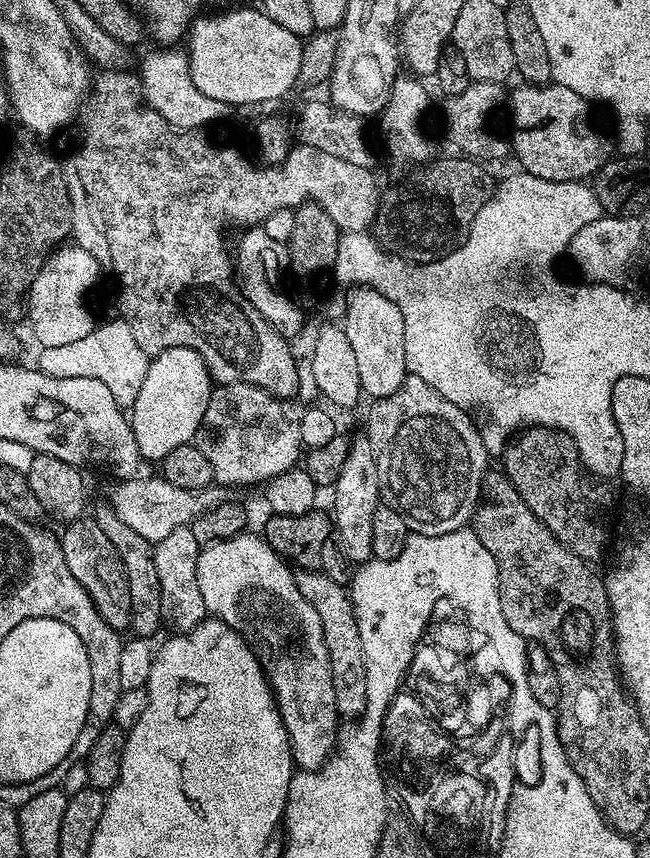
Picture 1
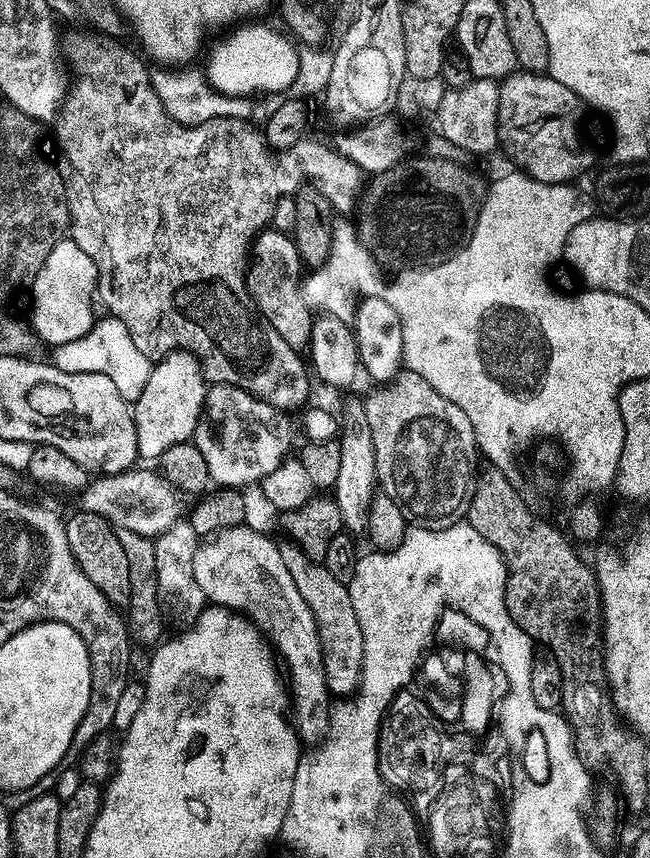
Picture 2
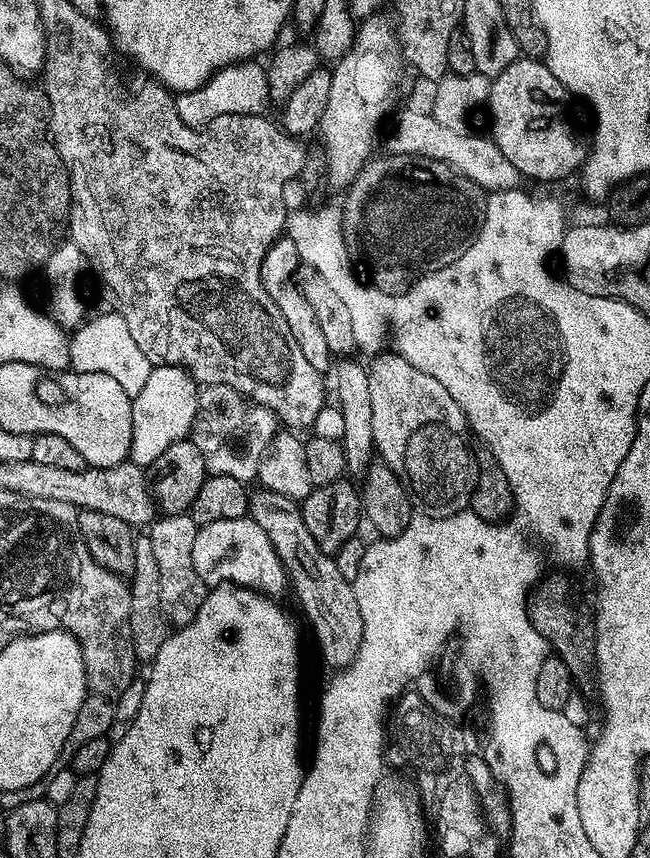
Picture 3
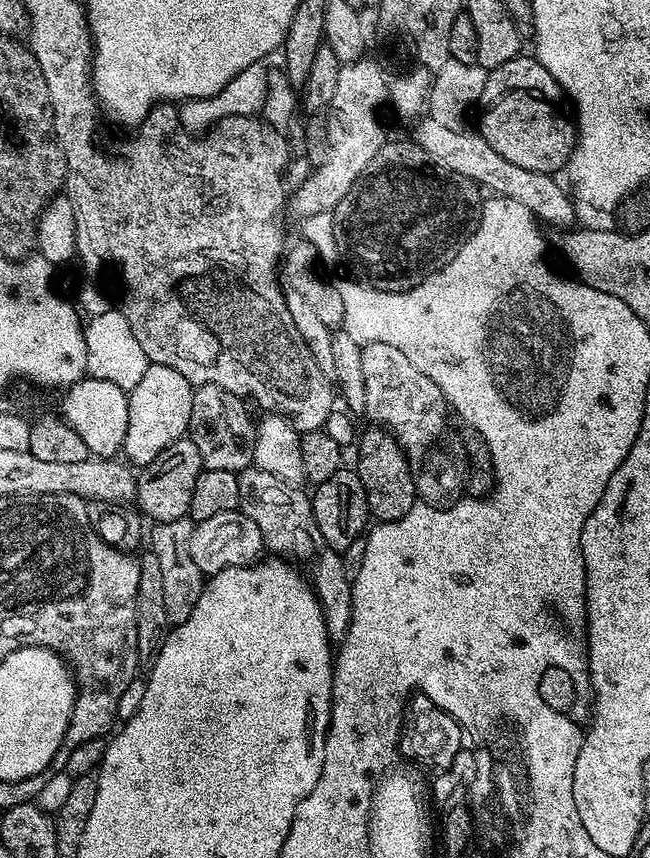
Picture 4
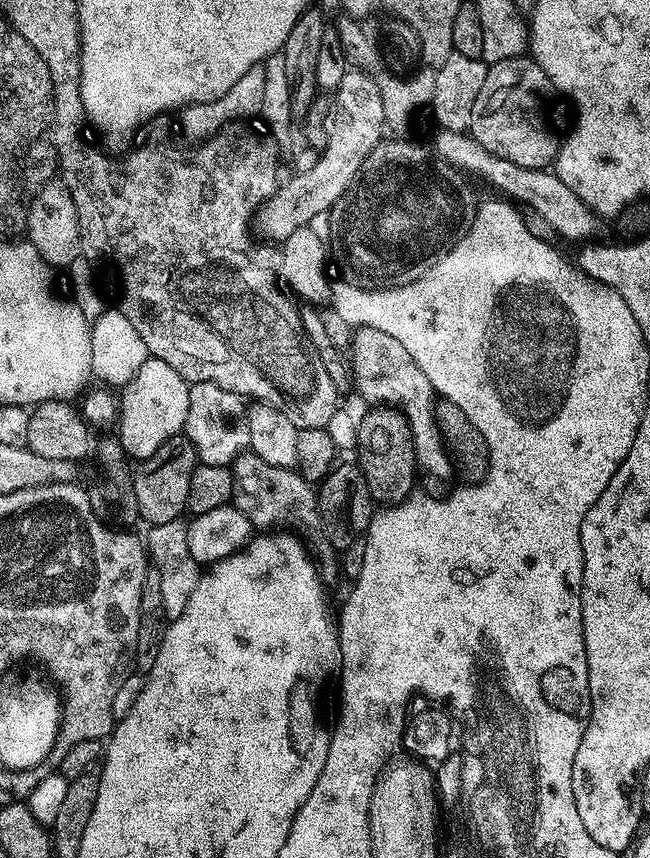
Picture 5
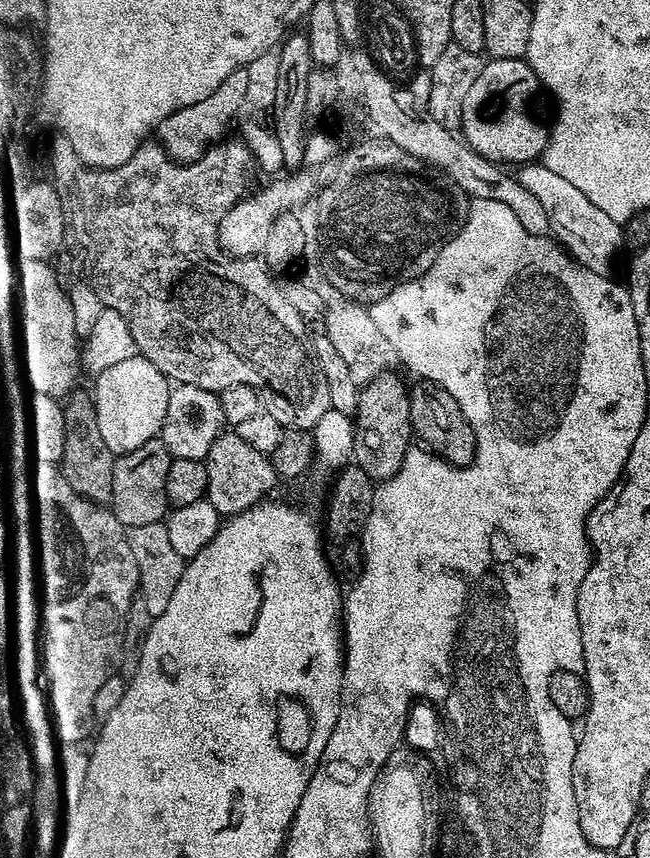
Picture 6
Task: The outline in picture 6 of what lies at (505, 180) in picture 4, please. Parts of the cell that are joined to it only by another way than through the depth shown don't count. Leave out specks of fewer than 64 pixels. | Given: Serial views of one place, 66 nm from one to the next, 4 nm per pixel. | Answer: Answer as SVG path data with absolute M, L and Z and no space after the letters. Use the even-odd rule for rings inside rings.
M542 162L522 164L518 168L518 179L522 186L542 202L550 220L551 235L570 253L578 264L585 264L590 270L608 276L616 255L626 247L625 229L606 210L598 210L578 186L574 186L562 174L554 174Z

